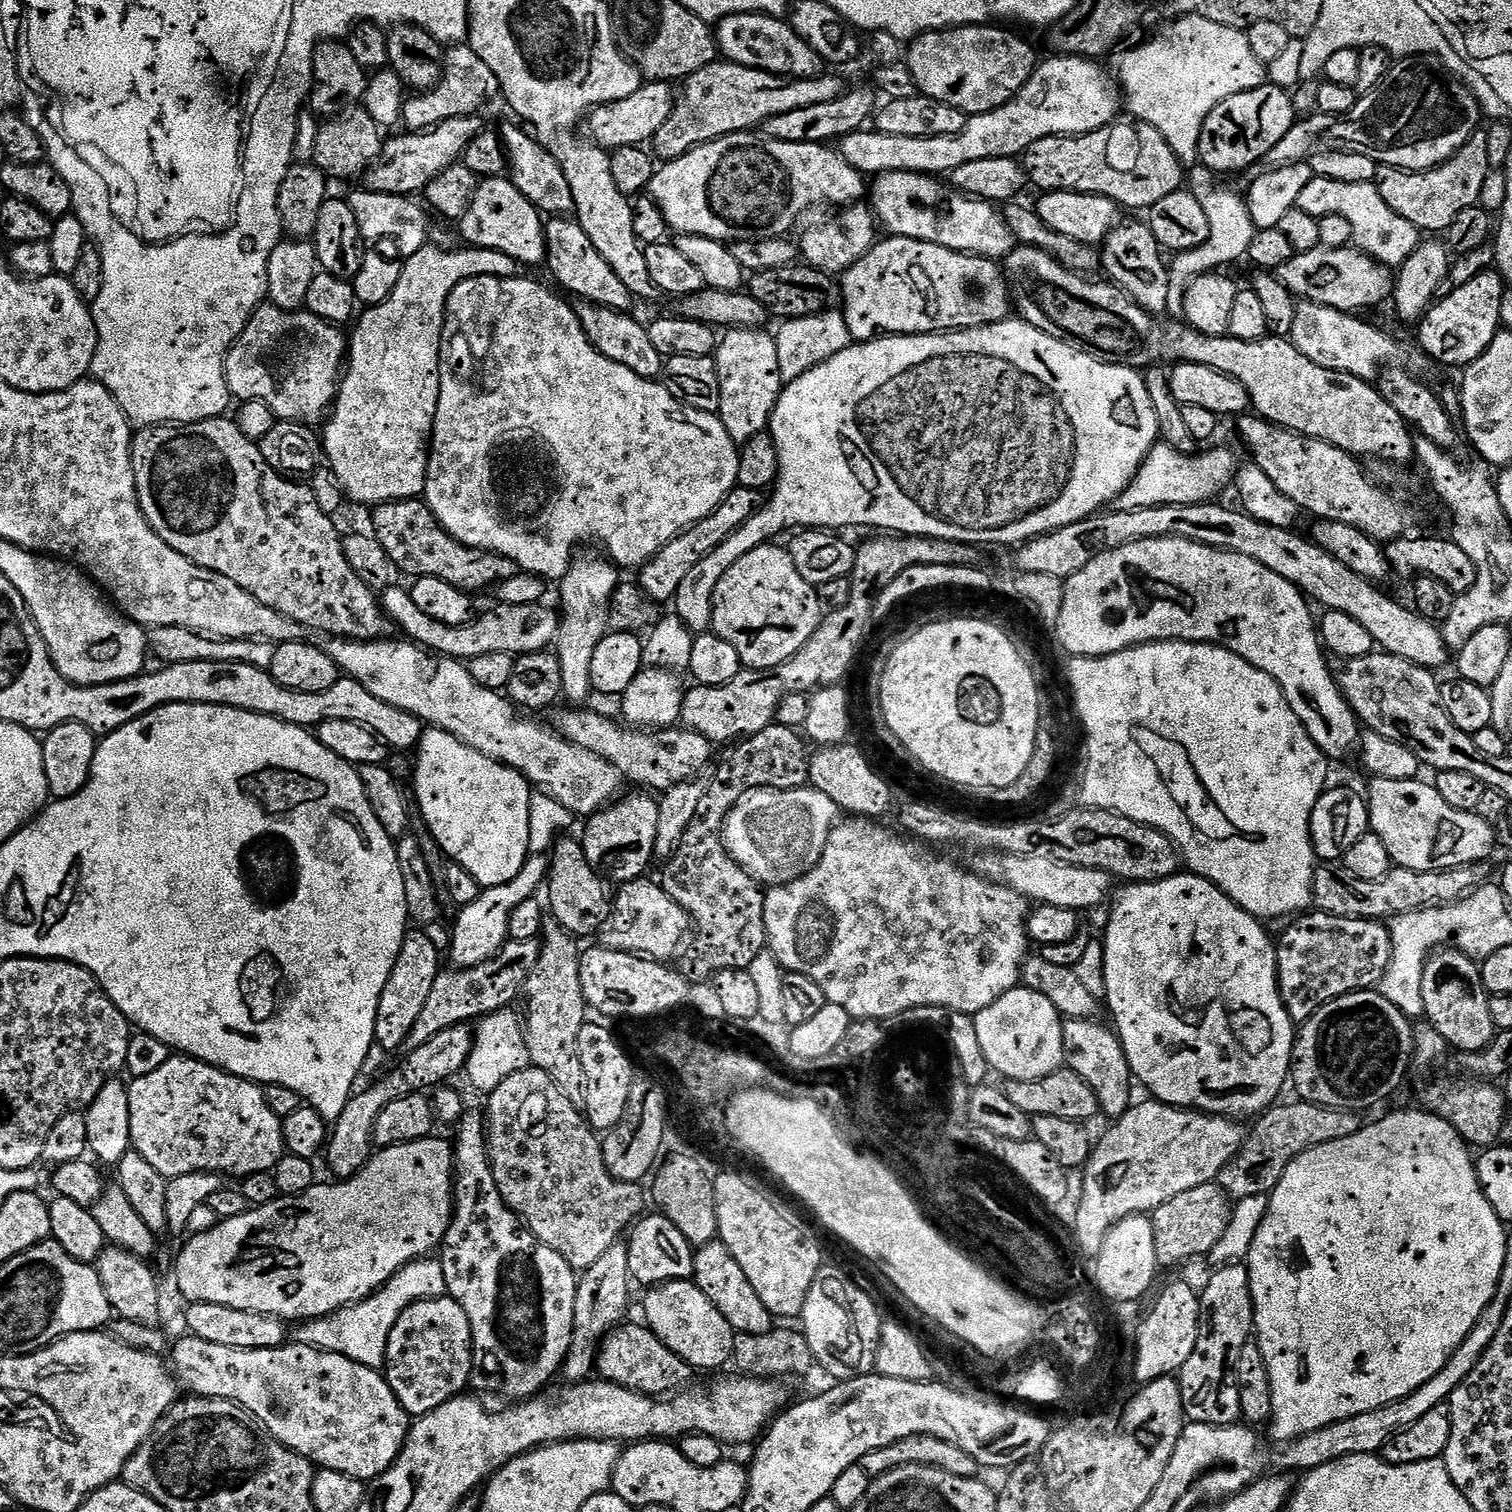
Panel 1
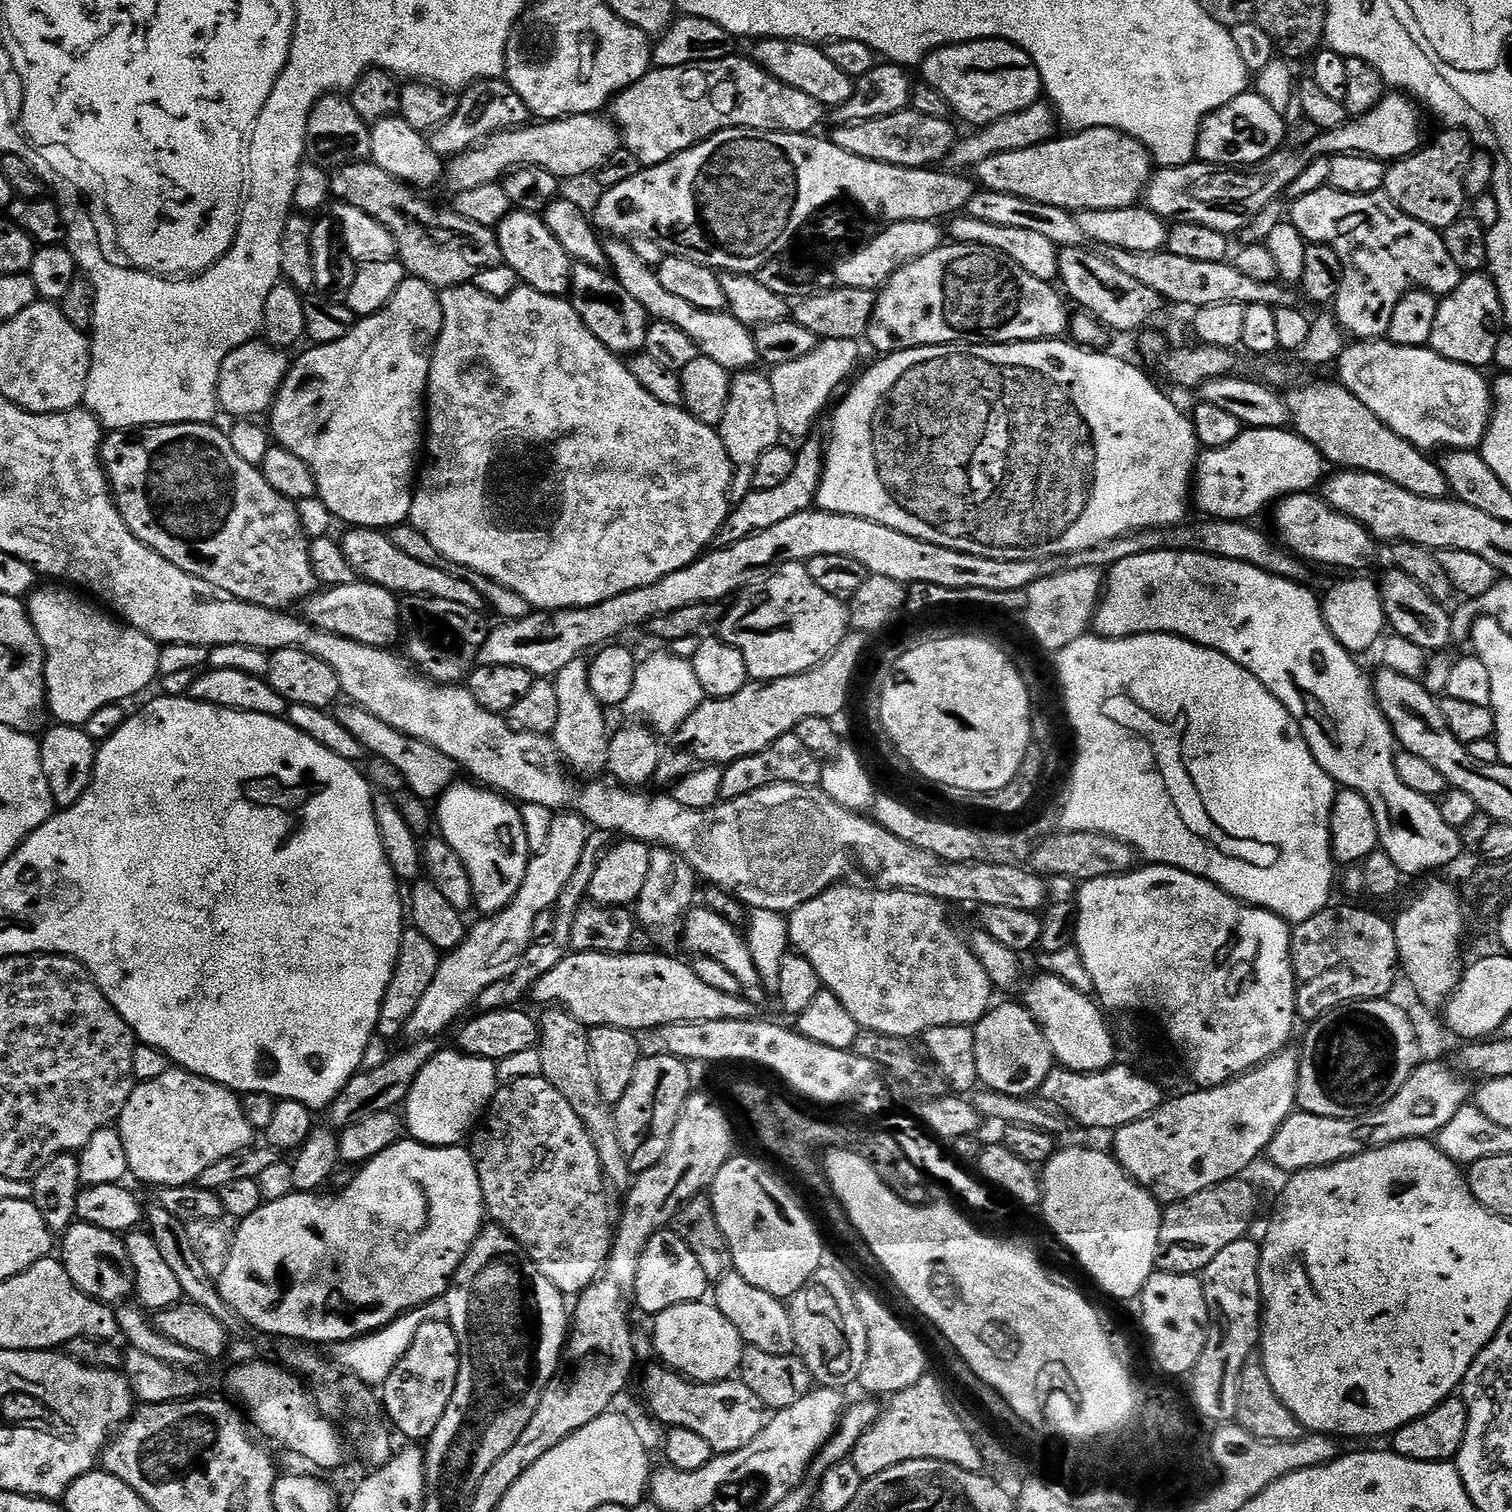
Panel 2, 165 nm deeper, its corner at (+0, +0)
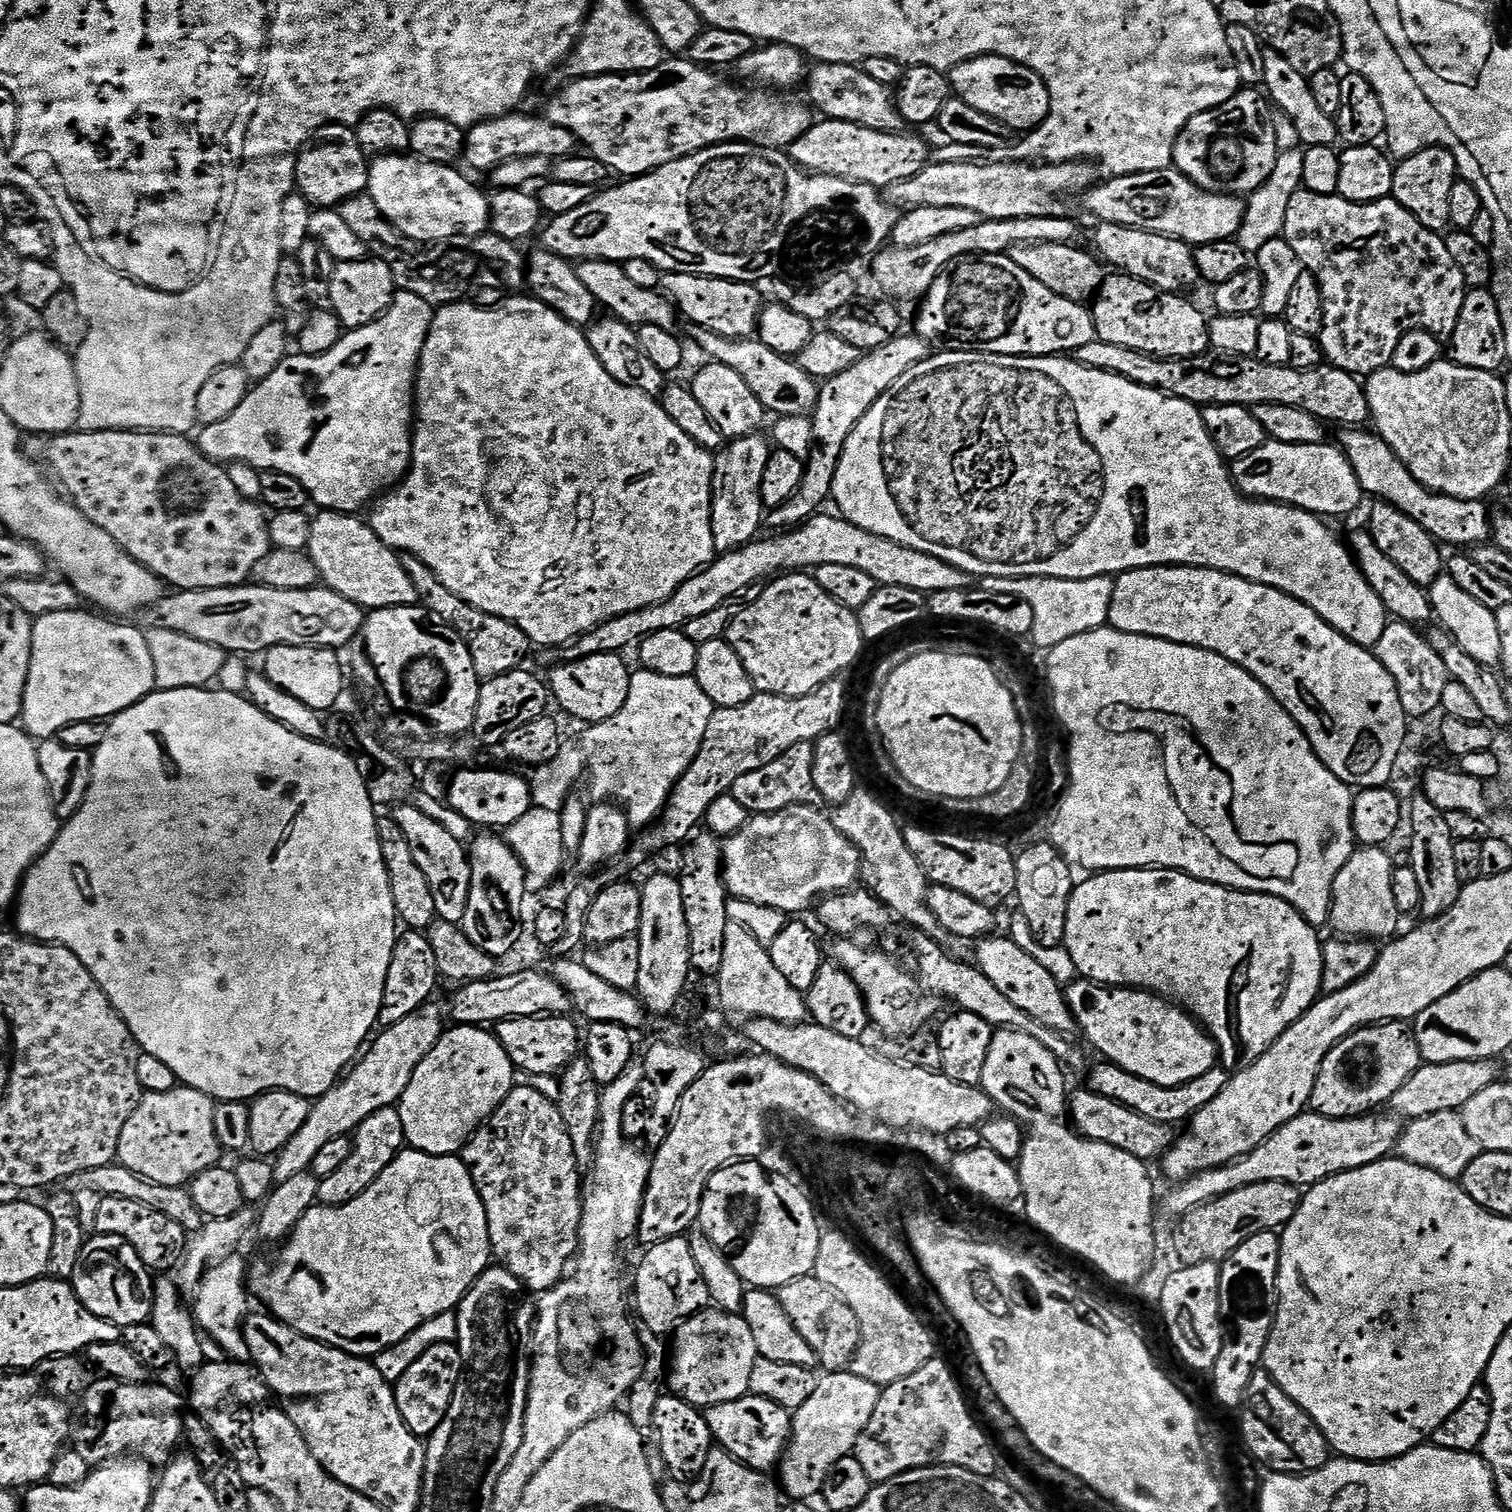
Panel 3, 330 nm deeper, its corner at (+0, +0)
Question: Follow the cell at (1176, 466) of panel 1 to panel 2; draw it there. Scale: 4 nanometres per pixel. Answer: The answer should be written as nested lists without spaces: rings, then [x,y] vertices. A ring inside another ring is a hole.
[[[1245,428],[1230,446],[1205,451],[1196,461],[1194,477],[1194,504],[1204,511],[1205,517],[1214,520],[1251,521],[1264,507],[1275,505],[1283,496],[1313,491],[1325,479],[1324,455],[1306,438],[1288,428]]]

